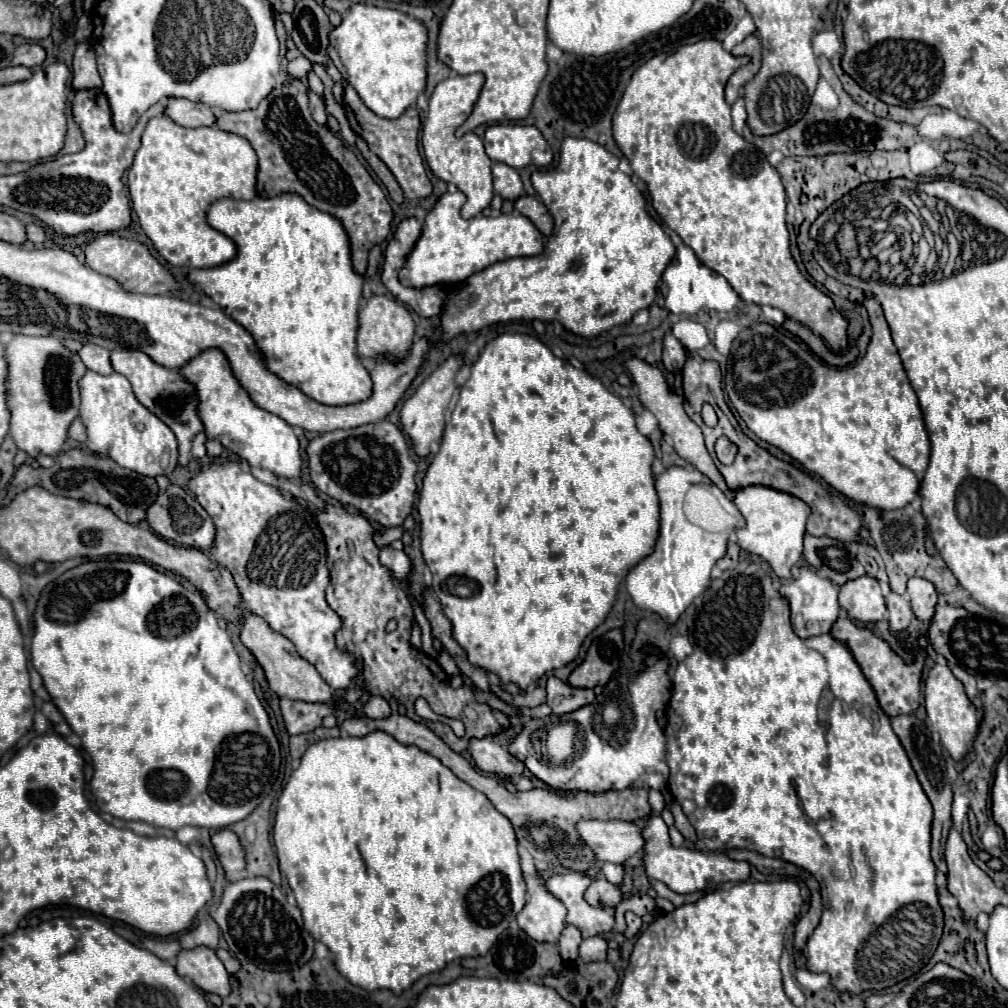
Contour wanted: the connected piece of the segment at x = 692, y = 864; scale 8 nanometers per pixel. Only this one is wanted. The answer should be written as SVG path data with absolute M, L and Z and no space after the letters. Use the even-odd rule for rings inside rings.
M660 814L646 820L642 828L644 836L644 868L648 880L664 882L676 894L692 894L704 890L706 886L720 884L720 882L744 882L750 876L750 864L744 860L732 860L722 852L708 852L696 848L674 848L669 837L669 828Z

